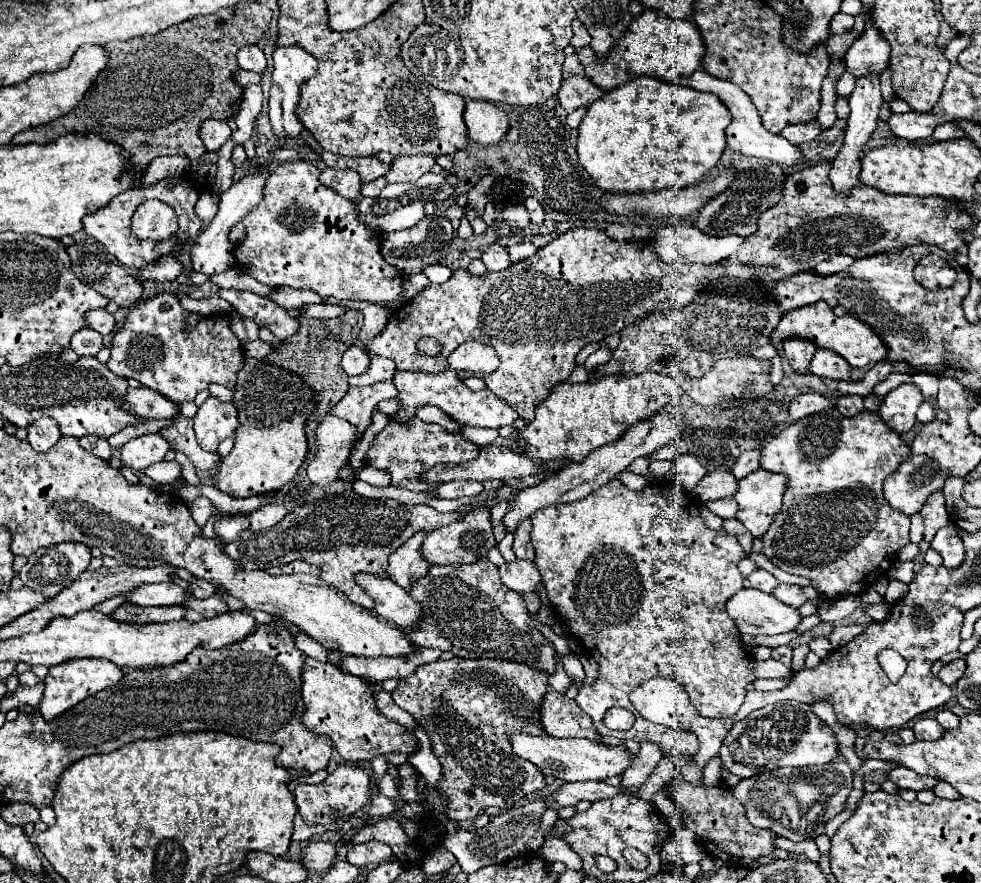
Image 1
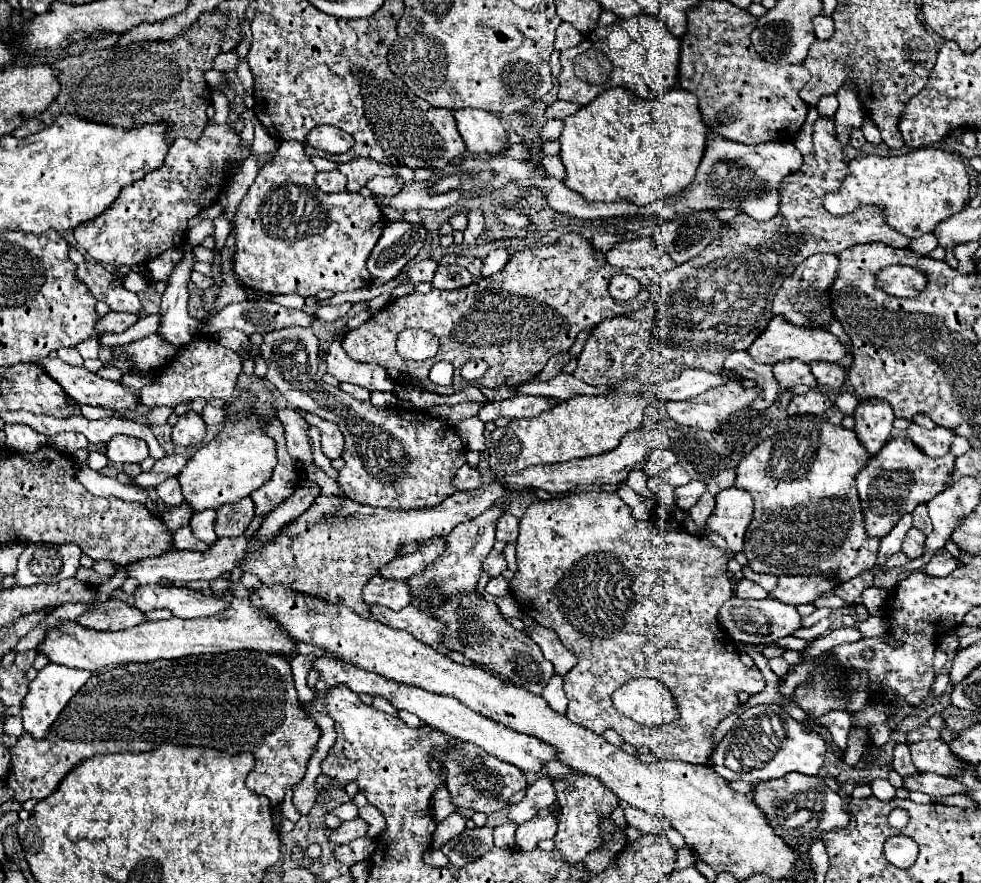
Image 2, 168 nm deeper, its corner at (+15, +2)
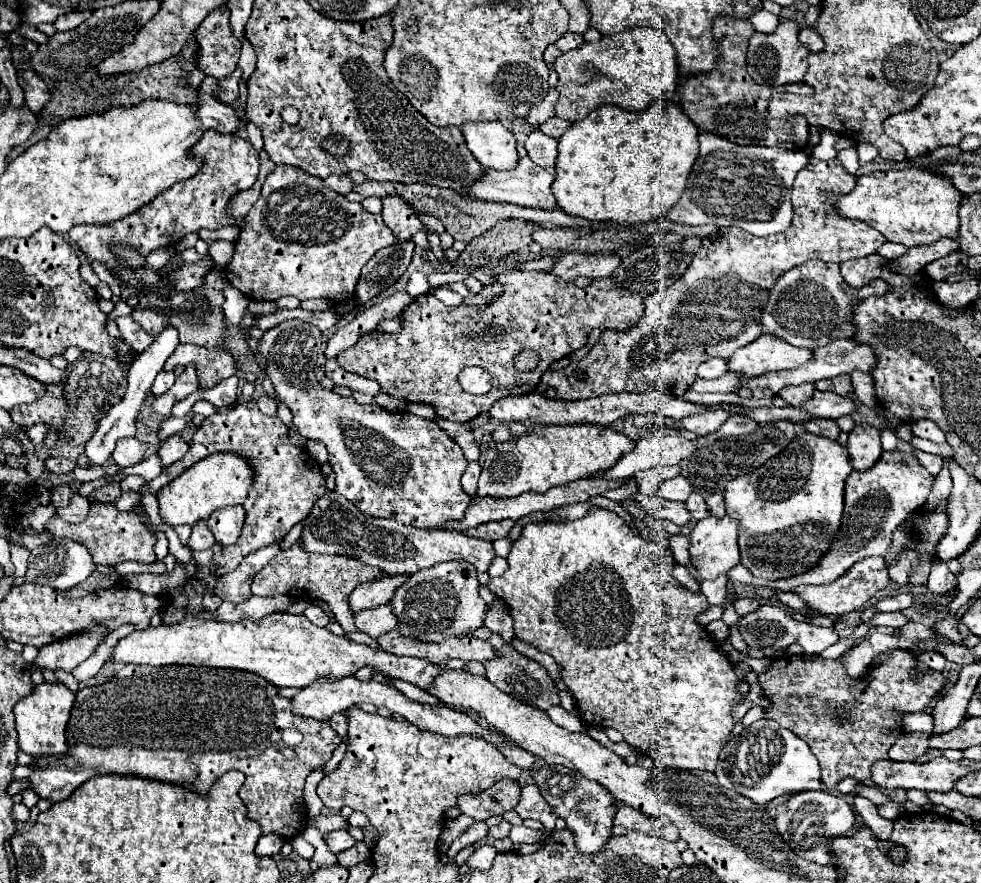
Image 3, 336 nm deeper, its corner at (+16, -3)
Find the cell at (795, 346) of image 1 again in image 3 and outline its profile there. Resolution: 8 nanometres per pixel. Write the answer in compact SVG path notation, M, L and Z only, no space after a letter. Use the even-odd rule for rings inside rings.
M806 383L806 385L788 385L784 387L778 397L782 397L784 401L788 401L790 405L798 407L800 403L808 401L812 397L812 391L814 391L814 385L812 383Z

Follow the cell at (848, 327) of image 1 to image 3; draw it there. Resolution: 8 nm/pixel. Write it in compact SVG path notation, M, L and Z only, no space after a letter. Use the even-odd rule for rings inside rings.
M760 335L754 343L736 351L736 355L728 359L728 367L746 375L762 375L768 371L790 371L812 359L812 349L794 347L776 335Z

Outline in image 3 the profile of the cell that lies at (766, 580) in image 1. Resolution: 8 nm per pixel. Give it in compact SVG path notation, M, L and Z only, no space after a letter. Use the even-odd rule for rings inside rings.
M740 597L736 603L734 603L734 609L738 615L746 615L750 611L756 611L756 607L760 605L760 599L756 597Z

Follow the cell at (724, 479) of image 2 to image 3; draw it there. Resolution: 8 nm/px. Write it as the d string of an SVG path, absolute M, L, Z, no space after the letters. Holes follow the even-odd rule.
M714 493L712 497L706 499L708 509L714 517L724 517L726 515L726 505L724 505L724 495L722 493Z

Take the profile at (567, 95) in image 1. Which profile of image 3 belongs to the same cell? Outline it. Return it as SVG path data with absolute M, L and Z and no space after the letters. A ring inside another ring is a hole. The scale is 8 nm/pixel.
M552 117L552 119L548 119L546 123L540 125L540 131L544 131L544 133L550 135L550 137L560 137L568 127L570 127L570 121L564 121L564 119Z

